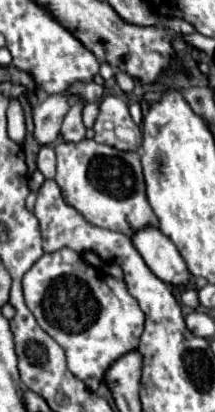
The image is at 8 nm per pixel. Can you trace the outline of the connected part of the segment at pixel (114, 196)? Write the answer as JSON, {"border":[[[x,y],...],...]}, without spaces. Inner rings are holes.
{"border":[[[83,139],[79,143],[55,145],[57,177],[63,197],[73,205],[89,223],[131,235],[145,225],[157,225],[157,219],[147,203],[139,153],[117,151],[109,145]]]}

